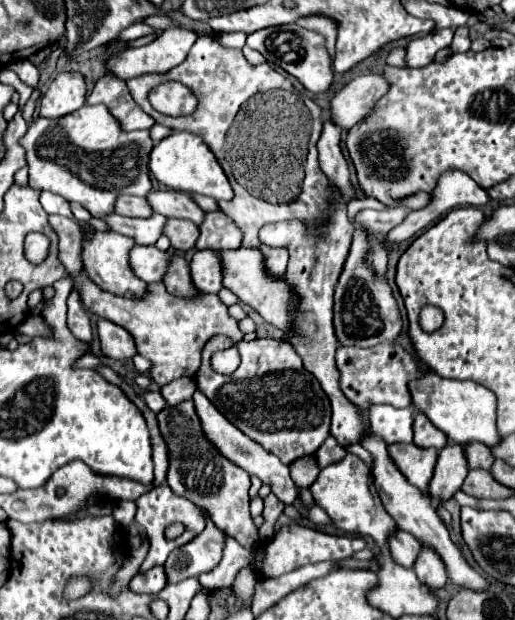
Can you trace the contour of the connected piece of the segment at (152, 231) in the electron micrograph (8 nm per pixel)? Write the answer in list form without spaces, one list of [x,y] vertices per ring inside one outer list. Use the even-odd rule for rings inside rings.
[[[105,215],[101,217],[109,231],[121,233],[131,237],[137,245],[153,245],[159,237],[161,237],[161,229],[167,221],[167,217],[163,215],[151,215],[147,219],[129,219],[129,217],[121,217],[121,215]]]

